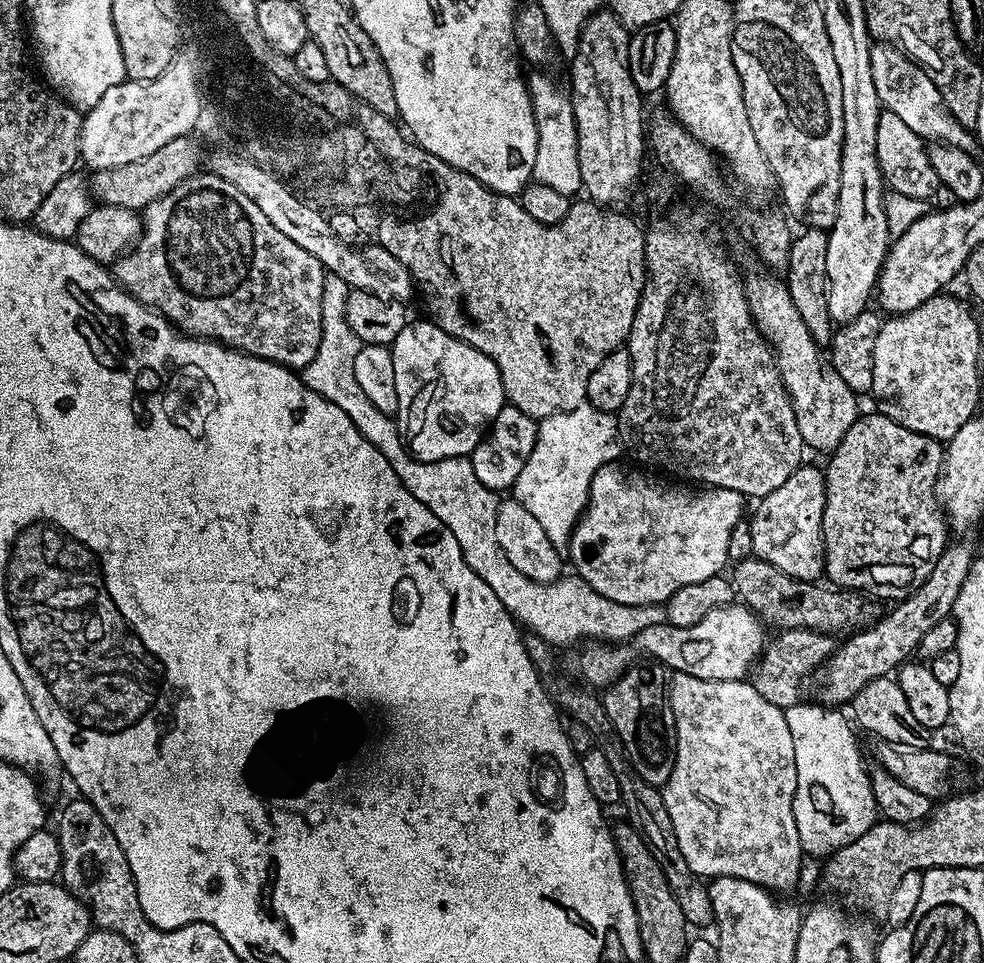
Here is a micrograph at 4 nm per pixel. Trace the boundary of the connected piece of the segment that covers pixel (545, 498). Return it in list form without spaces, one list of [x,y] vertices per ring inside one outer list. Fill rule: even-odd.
[[[583,406],[559,412],[539,421],[536,445],[522,466],[522,474],[512,483],[510,492],[516,501],[546,530],[546,538],[558,549],[567,549],[572,531],[588,504],[588,491],[594,474],[604,464],[615,461],[622,452],[618,443],[618,420],[611,412]]]

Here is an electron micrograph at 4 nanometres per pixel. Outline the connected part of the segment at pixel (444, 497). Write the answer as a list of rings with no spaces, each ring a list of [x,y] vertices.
[[[325,275],[322,290],[322,342],[319,343],[318,354],[301,371],[300,377],[308,388],[346,410],[347,416],[358,426],[363,436],[375,448],[382,450],[410,494],[414,494],[414,498],[426,505],[446,525],[450,534],[458,538],[466,566],[470,566],[470,570],[474,570],[478,578],[482,578],[482,582],[494,590],[498,602],[506,606],[512,619],[529,633],[540,636],[553,646],[576,646],[581,642],[623,644],[646,630],[646,626],[665,623],[668,619],[667,607],[658,604],[626,606],[622,602],[614,602],[598,594],[590,582],[575,574],[561,575],[559,580],[549,584],[534,582],[534,578],[526,578],[526,574],[511,564],[502,546],[498,546],[496,515],[500,500],[497,493],[478,480],[471,459],[459,456],[445,460],[416,459],[409,453],[397,421],[378,410],[363,394],[354,377],[354,358],[360,353],[362,342],[345,320],[349,291],[348,283],[342,278]]]

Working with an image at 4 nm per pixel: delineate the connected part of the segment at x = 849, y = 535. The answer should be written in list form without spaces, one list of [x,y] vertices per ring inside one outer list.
[[[878,410],[871,411],[866,413],[865,416],[864,413],[857,415],[854,426],[850,426],[850,430],[846,430],[846,438],[842,438],[842,442],[838,442],[838,446],[827,457],[828,468],[825,467],[823,469],[824,485],[826,486],[826,506],[822,514],[824,570],[827,579],[832,579],[833,581],[829,581],[837,589],[867,594],[877,601],[892,600],[891,602],[899,602],[905,600],[908,596],[913,596],[924,585],[926,578],[930,578],[930,570],[934,570],[938,558],[950,544],[950,538],[948,538],[950,525],[946,519],[942,501],[936,491],[936,480],[940,476],[940,467],[944,461],[944,444],[926,434],[918,434],[914,430],[906,430],[906,426],[894,422],[890,417],[882,415]]]

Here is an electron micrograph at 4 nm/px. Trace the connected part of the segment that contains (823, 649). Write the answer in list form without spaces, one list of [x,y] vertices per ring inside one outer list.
[[[785,628],[773,636],[776,637],[767,641],[754,665],[750,683],[762,698],[766,698],[766,702],[774,702],[774,706],[786,709],[805,699],[804,688],[806,692],[813,675],[827,664],[838,644],[827,632],[811,632],[805,628]]]

